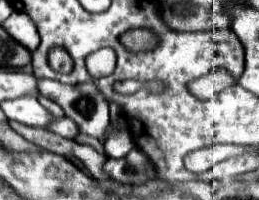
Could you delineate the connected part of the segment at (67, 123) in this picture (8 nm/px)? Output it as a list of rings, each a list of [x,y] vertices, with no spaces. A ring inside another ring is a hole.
[[[67,117],[57,119],[55,125],[47,125],[45,129],[51,131],[51,133],[57,133],[57,135],[61,135],[61,137],[67,137],[67,139],[73,139],[73,137],[79,133],[77,125],[75,125],[71,119],[67,119]]]

